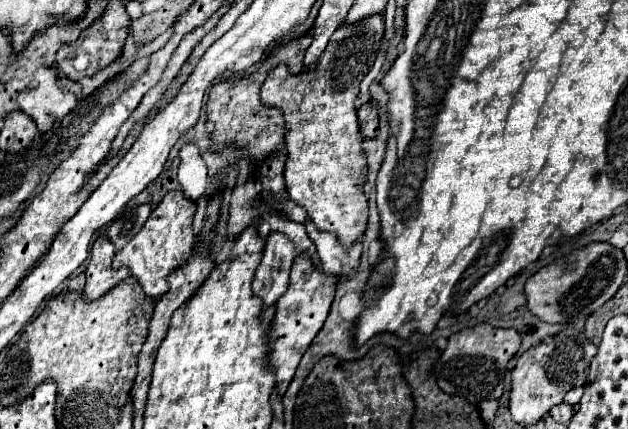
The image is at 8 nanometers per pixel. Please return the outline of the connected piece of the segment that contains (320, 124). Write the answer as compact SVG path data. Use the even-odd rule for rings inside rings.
M370 16L358 24L342 24L330 38L326 50L316 62L316 68L292 76L286 66L276 66L262 84L260 100L270 108L278 108L286 120L286 150L288 160L284 168L286 190L290 198L308 212L308 220L320 230L330 232L338 242L350 250L354 242L364 234L368 222L368 200L364 196L366 182L366 154L362 150L362 134L358 128L358 116L354 100L360 92L360 82L374 64L376 52L384 36L384 16Z

